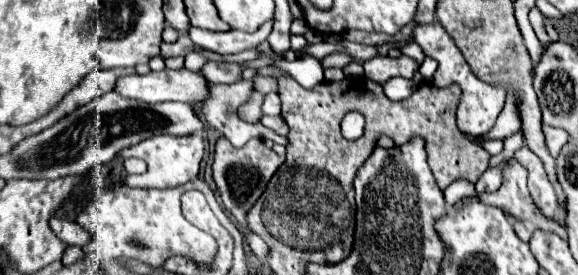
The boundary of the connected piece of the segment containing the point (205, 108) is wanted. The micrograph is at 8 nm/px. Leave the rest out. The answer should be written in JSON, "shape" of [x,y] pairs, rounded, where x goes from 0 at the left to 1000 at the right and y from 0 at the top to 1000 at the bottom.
{"shape":[[[415,291],[398,313],[370,305],[360,327],[367,335],[367,349],[360,349],[360,364],[349,364],[346,422],[353,429],[353,444],[360,444],[360,458],[377,473],[384,495],[391,495],[405,531],[422,531],[436,502],[465,505],[497,531],[497,498],[479,491],[452,447],[424,455],[408,415],[412,385],[429,364],[436,320],[439,320],[436,291]]]}

